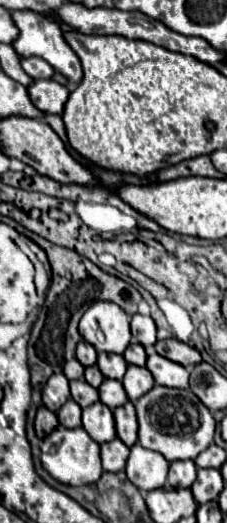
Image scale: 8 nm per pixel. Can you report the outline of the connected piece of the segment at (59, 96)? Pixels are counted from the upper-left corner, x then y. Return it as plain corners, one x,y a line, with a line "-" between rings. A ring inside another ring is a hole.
45,79
45,81
35,81
29,87
29,97
37,109
41,109
45,113
61,115
65,103
67,103
67,97
69,97
69,89
53,79

